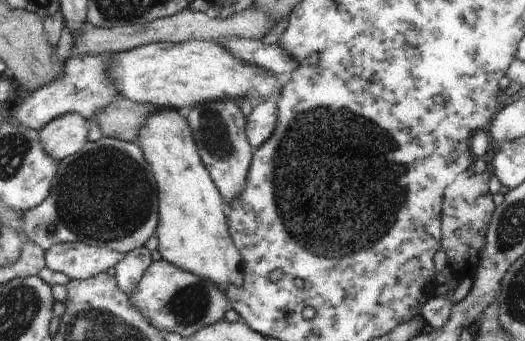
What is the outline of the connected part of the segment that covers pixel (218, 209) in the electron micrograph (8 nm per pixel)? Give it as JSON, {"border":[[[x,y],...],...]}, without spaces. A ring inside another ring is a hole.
{"border":[[[158,107],[150,112],[144,125],[139,129],[135,144],[142,149],[144,159],[148,162],[159,191],[159,218],[155,233],[159,239],[157,249],[162,259],[202,279],[213,281],[213,284],[216,284],[225,295],[230,287],[240,288],[243,284],[242,258],[229,234],[224,201],[202,163],[184,112],[166,107]]]}

